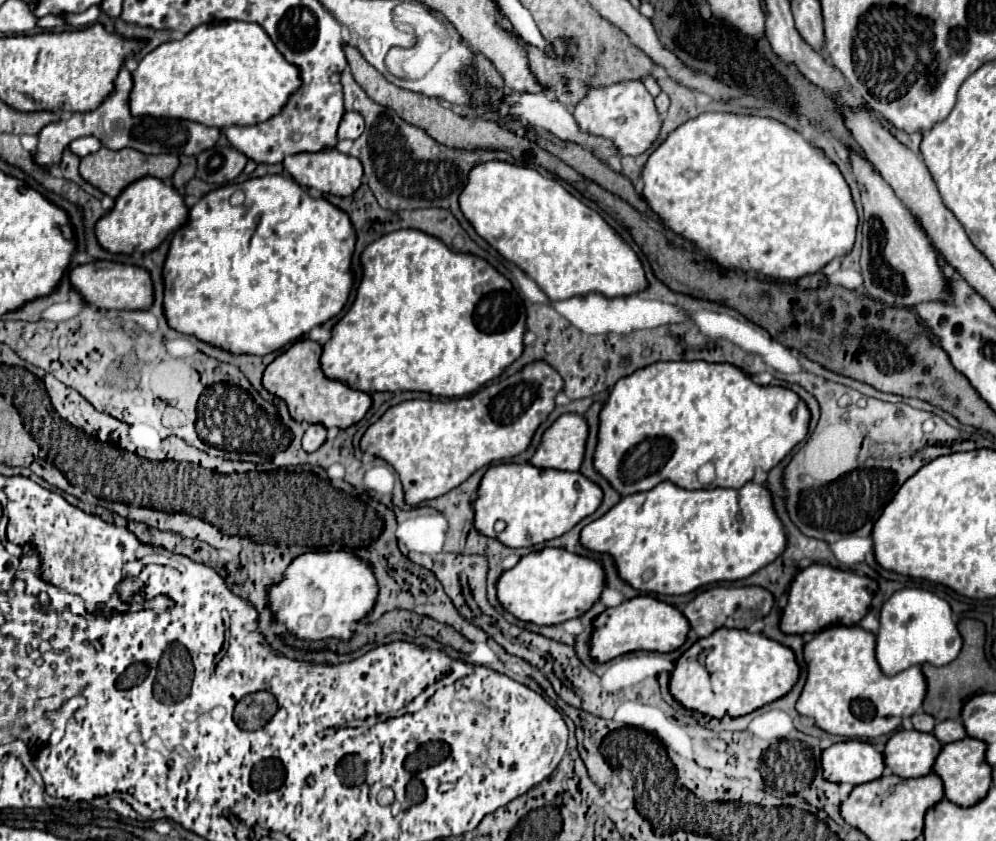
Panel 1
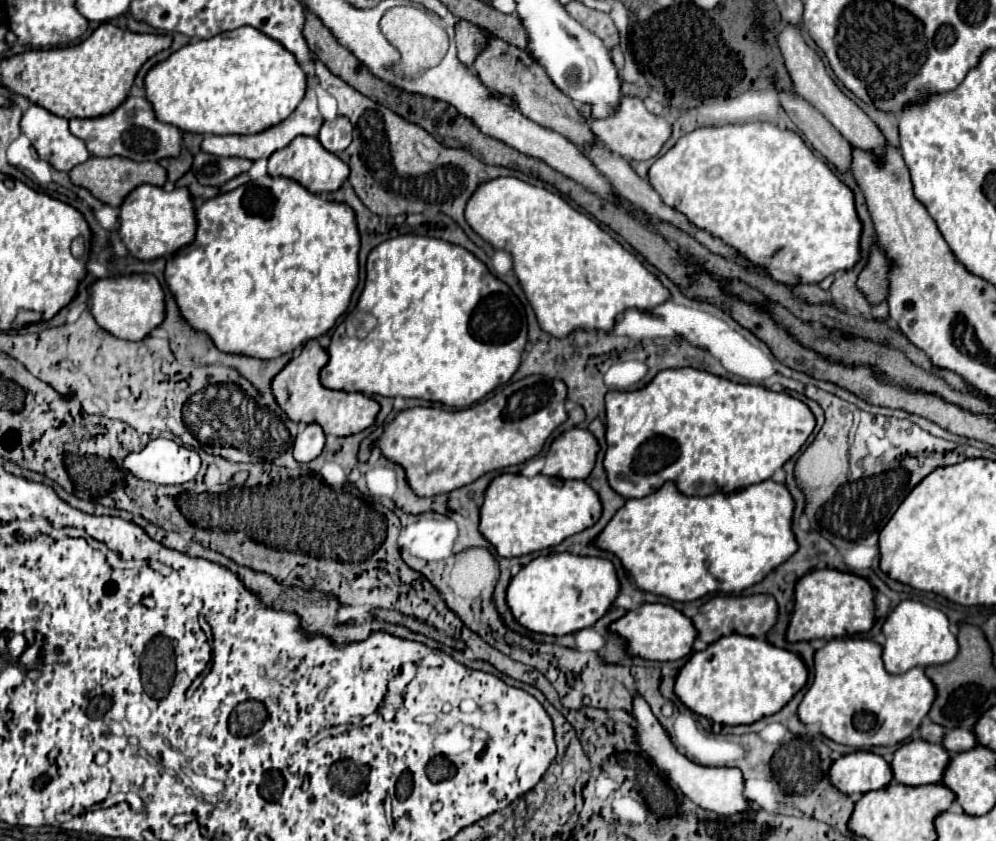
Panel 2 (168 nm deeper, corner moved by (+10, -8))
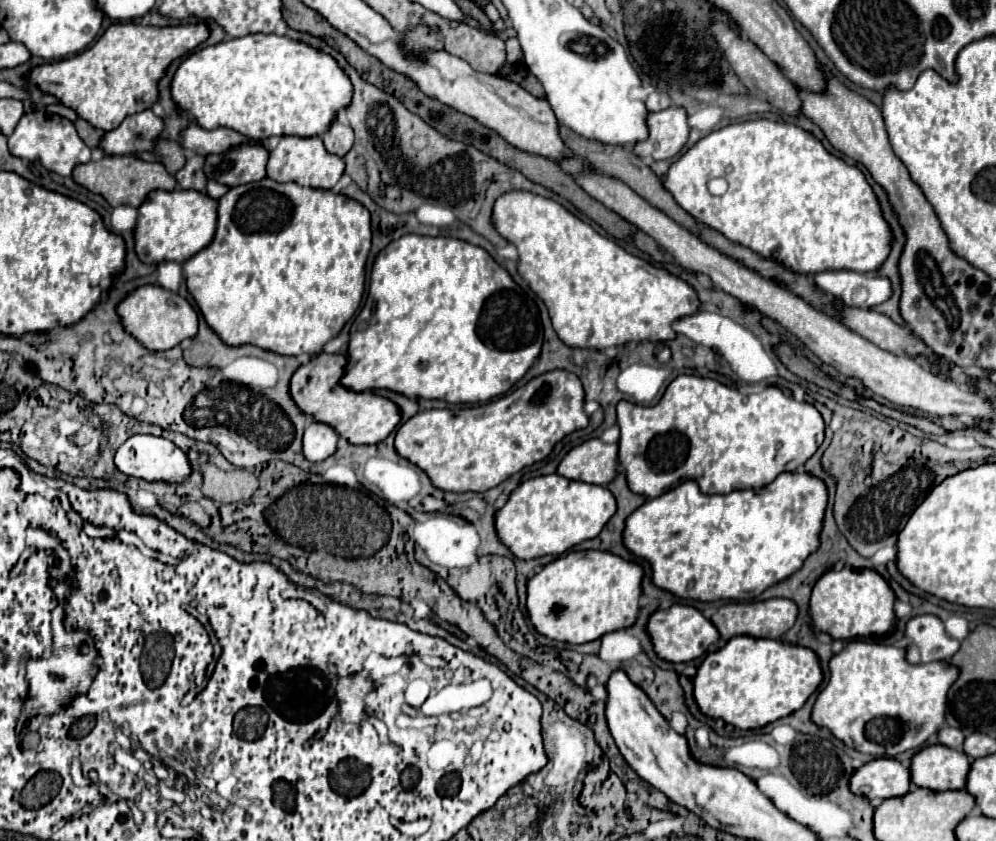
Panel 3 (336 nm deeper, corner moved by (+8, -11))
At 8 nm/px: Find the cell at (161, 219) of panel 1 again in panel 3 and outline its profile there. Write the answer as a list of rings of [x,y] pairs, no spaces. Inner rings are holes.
[[[153,190],[139,206],[139,218],[135,224],[135,252],[145,264],[159,264],[165,260],[181,264],[211,242],[215,224],[217,202],[207,194],[203,196],[197,190]]]

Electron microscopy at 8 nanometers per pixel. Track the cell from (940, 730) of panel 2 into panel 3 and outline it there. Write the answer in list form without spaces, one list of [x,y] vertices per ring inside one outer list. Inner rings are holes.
[[[941,726],[937,730],[937,742],[949,748],[957,748],[961,750],[961,742],[963,742],[963,732],[959,728],[951,728],[951,726]]]

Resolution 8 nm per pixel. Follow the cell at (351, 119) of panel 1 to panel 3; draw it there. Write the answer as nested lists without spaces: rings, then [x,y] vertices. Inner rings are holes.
[[[333,120],[329,130],[323,134],[323,144],[325,144],[327,152],[331,152],[335,156],[345,156],[353,146],[351,126],[343,126],[337,120]]]

